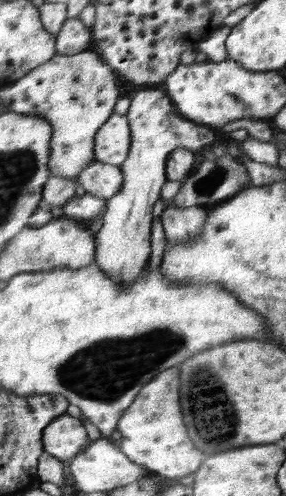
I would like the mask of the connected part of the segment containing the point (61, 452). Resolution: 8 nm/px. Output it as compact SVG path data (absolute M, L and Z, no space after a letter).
M66 413L60 419L54 419L44 430L45 453L64 461L84 450L88 446L88 440L81 418L72 418Z

